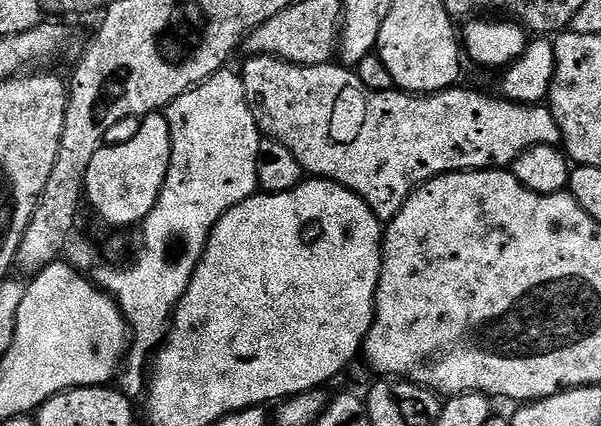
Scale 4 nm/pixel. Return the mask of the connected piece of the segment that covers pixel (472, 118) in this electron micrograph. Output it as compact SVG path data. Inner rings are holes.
M257 55L245 63L243 78L245 80L245 96L249 102L251 113L255 117L257 127L262 136L283 145L299 161L302 172L319 179L330 179L332 183L341 183L348 191L354 191L368 207L377 214L378 219L388 221L393 219L403 209L410 195L430 179L438 179L441 175L453 175L457 171L488 171L490 169L509 169L526 151L535 147L556 148L561 143L561 130L553 117L553 112L545 107L518 107L503 101L489 101L475 91L450 89L438 91L436 95L418 97L412 93L402 93L392 89L385 92L366 91L358 72L348 66L324 63L318 67L300 67L298 63L287 63L284 59Z

